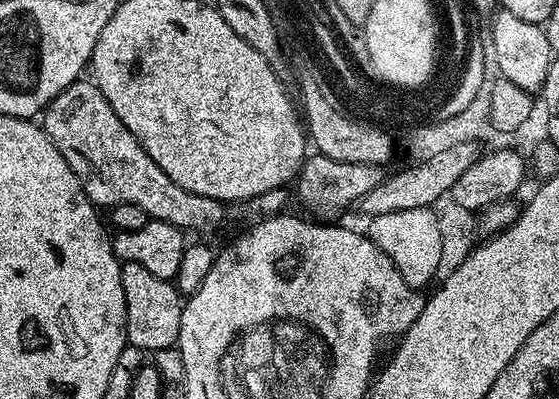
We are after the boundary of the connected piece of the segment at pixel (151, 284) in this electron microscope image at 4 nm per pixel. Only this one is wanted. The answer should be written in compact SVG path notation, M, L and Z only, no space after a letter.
M129 262L121 267L121 286L125 290L128 345L140 348L144 354L176 347L185 300L174 283L157 278L157 274L149 274L149 270L145 270L145 266L137 266L137 262Z

